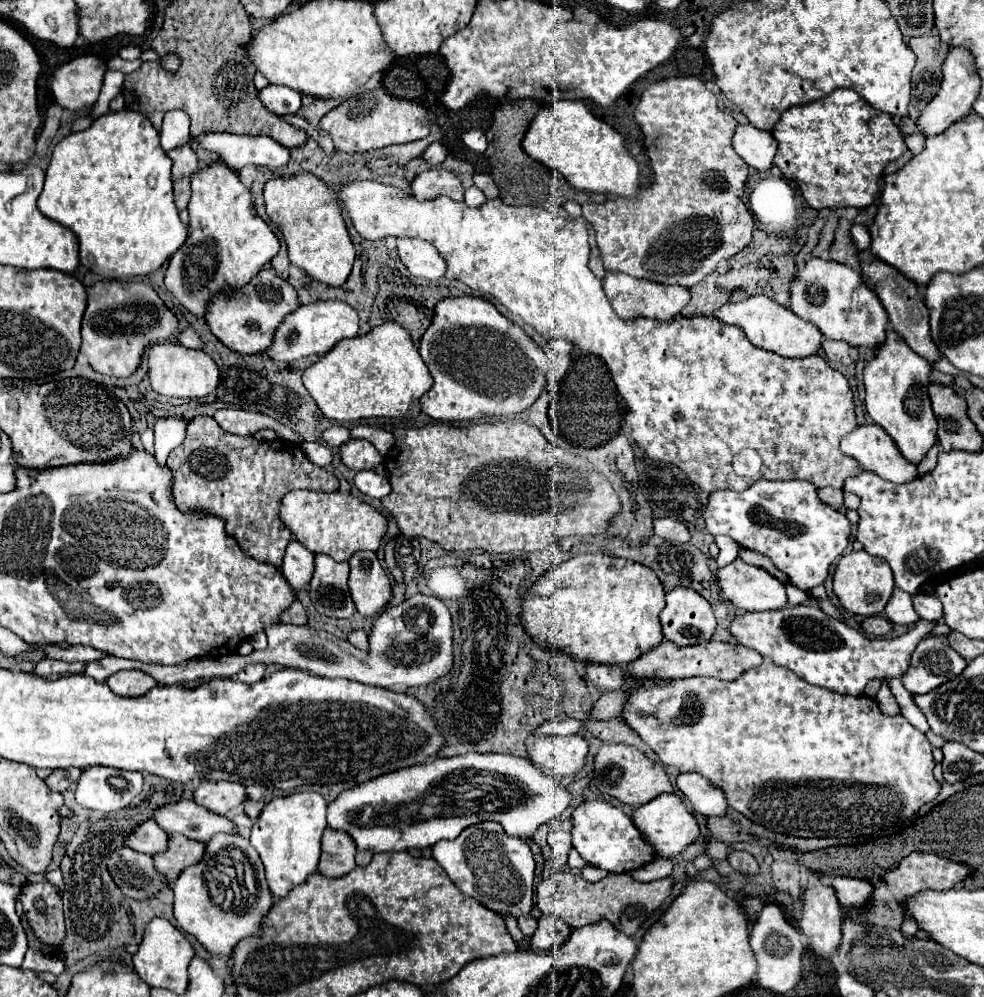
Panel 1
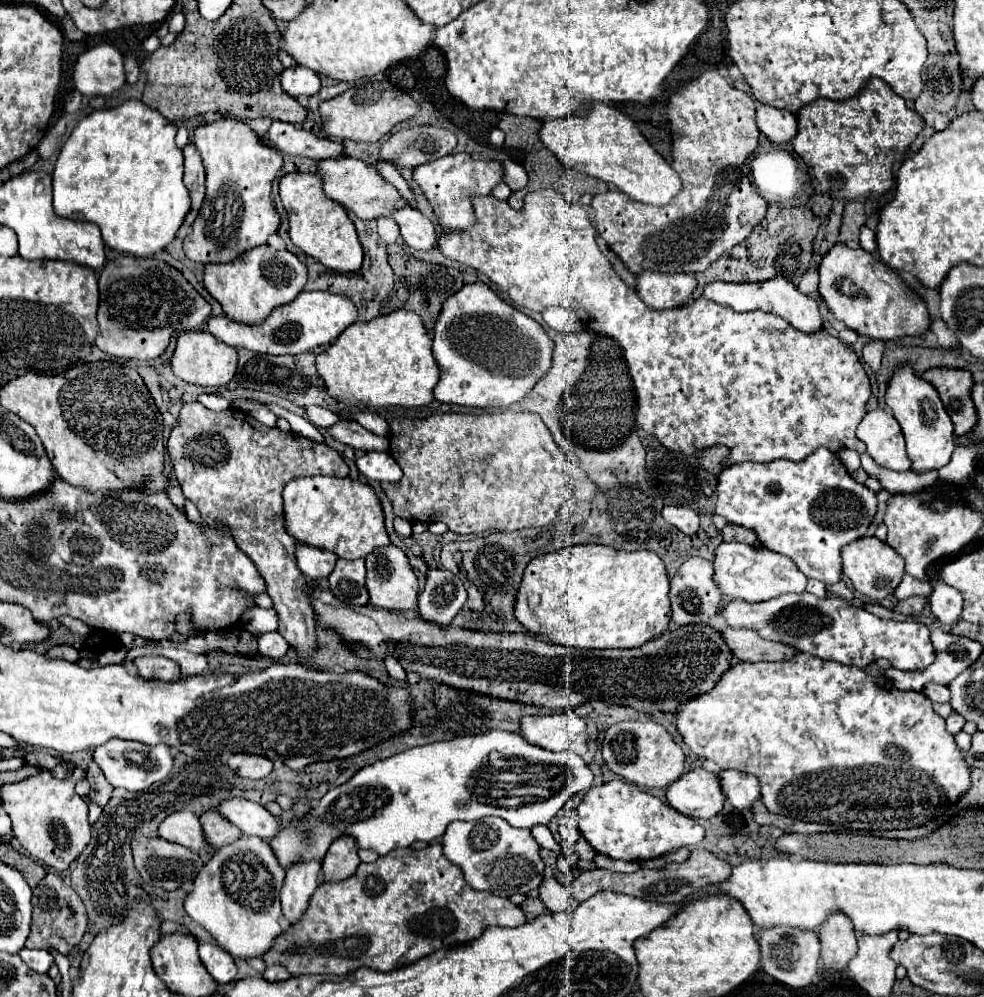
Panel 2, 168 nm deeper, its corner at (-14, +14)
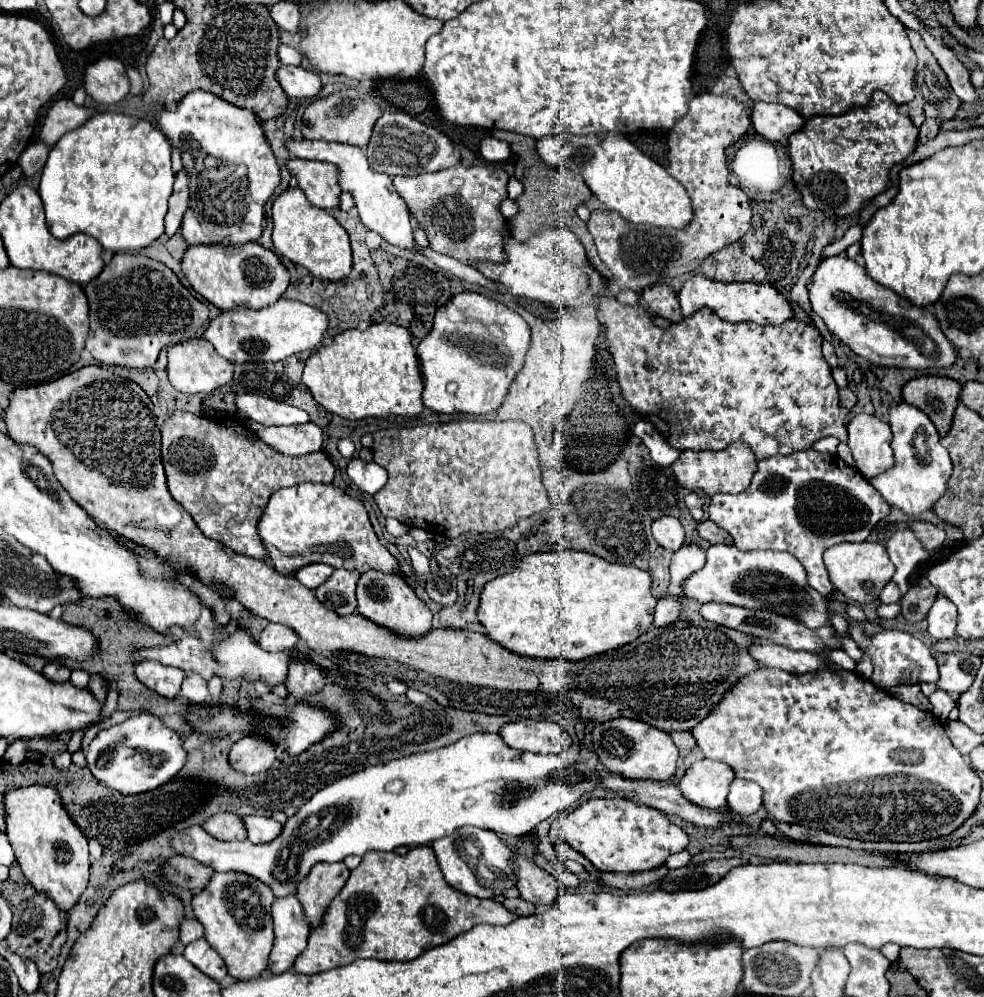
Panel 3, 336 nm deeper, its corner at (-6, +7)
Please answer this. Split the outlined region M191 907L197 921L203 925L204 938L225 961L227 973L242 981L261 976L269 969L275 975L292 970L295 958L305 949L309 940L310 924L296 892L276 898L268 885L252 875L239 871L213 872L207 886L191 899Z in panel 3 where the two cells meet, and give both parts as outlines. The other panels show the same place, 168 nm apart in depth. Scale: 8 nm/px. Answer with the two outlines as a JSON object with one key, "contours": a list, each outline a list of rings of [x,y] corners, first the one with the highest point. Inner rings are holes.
{"contours":[[[[239,871],[213,872],[207,886],[191,899],[191,907],[197,921],[203,925],[204,938],[214,951],[225,961],[227,973],[242,981],[261,976],[268,969],[268,957],[275,942],[271,906],[276,897],[268,885],[252,875]]],[[[296,892],[273,900],[271,916],[275,942],[268,957],[268,969],[282,975],[292,970],[295,958],[307,946],[310,924]]]]}

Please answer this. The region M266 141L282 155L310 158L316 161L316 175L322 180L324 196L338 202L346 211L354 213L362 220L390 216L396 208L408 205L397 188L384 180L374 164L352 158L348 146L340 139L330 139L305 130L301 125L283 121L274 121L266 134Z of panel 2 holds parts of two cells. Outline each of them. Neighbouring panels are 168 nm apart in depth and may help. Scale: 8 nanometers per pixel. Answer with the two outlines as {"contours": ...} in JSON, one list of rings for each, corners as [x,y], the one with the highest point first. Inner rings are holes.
{"contours":[[[[274,121],[266,141],[282,155],[310,158],[313,161],[343,157],[348,146],[340,139],[330,139],[305,130],[301,125]]],[[[348,153],[343,157],[316,161],[316,175],[322,180],[324,196],[338,202],[346,211],[354,213],[362,220],[377,219],[390,216],[396,208],[408,205],[397,188],[384,180],[374,164],[352,158]]]]}

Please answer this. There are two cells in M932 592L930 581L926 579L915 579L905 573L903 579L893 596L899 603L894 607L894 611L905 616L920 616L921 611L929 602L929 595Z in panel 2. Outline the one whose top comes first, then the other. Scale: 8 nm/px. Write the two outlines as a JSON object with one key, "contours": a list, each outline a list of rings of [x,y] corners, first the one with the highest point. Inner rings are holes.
{"contours":[[[[905,573],[901,583],[899,583],[899,586],[892,595],[900,601],[910,597],[928,597],[931,592],[932,586],[930,581],[926,579],[915,579]]],[[[910,597],[900,600],[894,607],[894,611],[905,616],[920,616],[921,611],[928,604],[929,597]]]]}

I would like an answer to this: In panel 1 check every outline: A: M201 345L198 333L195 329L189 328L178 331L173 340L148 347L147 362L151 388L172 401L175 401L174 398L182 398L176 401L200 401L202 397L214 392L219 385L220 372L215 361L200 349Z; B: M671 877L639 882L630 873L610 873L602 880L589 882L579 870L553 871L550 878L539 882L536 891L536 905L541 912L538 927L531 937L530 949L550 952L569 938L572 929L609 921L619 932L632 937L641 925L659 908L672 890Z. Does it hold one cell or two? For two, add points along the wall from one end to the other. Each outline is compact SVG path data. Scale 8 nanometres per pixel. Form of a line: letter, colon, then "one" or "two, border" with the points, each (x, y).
A: two, border (174, 338), (186, 347), (199, 349)
B: two, border (542, 915), (554, 915), (572, 928)

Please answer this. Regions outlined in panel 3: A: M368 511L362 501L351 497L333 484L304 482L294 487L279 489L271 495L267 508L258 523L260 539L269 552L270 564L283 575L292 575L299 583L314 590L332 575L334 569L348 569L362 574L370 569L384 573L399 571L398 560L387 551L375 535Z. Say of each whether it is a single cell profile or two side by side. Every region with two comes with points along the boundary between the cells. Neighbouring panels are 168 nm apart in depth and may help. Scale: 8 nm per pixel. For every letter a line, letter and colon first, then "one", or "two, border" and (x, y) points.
A: two, border (334, 568), (325, 562), (311, 562), (304, 564), (293, 573)

